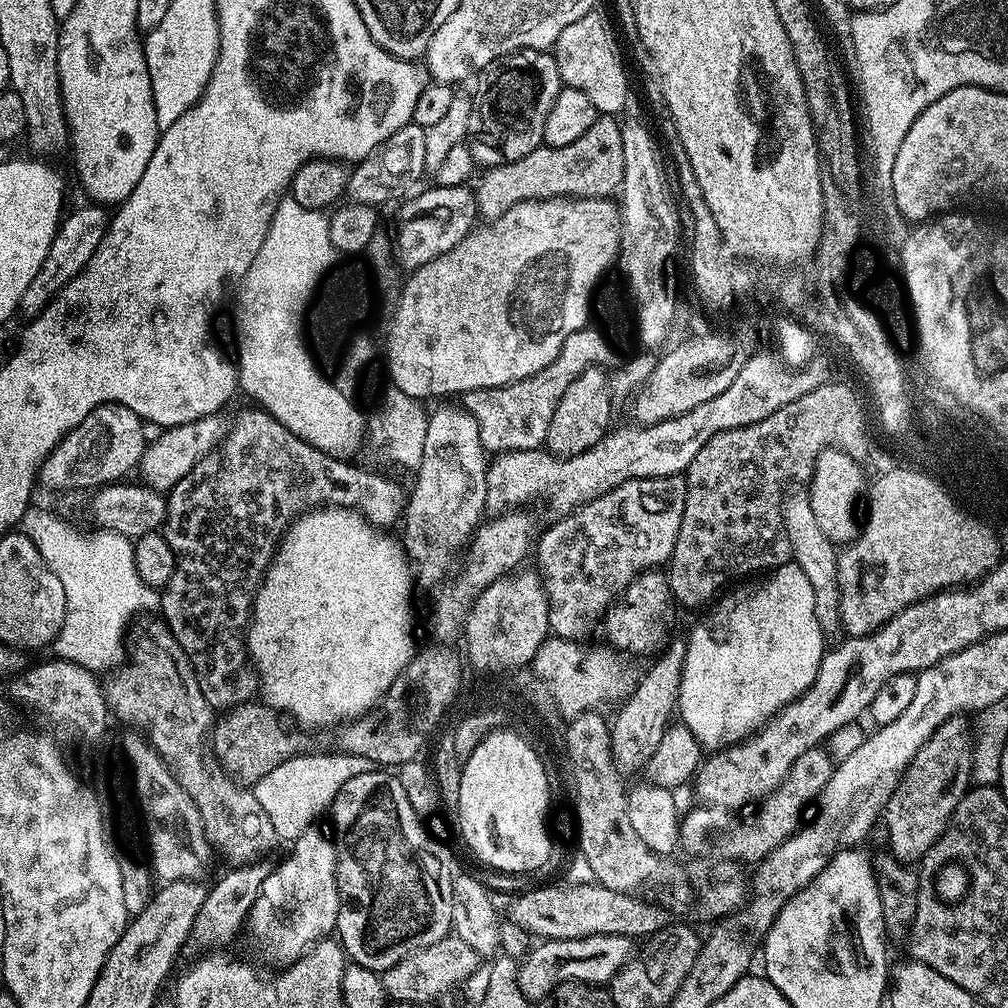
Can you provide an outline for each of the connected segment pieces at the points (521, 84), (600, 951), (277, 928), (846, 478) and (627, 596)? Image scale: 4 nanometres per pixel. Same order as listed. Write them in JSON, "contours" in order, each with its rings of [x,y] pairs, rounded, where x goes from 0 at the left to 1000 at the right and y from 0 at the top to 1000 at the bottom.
{"contours":[[[[521,48],[518,54],[498,56],[485,63],[478,72],[480,80],[476,83],[476,92],[471,92],[468,112],[466,113],[462,144],[471,162],[478,165],[505,163],[514,157],[522,157],[532,147],[540,143],[540,125],[546,105],[558,86],[551,55],[544,50]]],[[[593,927],[592,929],[582,929],[581,931],[569,931],[568,933],[542,933],[532,938],[525,943],[524,947],[515,953],[515,964],[513,966],[513,976],[517,980],[518,986],[525,994],[535,994],[547,988],[548,981],[555,976],[577,976],[580,978],[603,978],[611,965],[616,964],[623,953],[628,951],[627,944],[628,930],[614,929],[613,927]]],[[[309,819],[302,826],[289,834],[286,853],[271,860],[256,883],[256,891],[252,891],[252,899],[244,914],[244,925],[258,936],[262,948],[274,958],[285,958],[299,952],[306,942],[316,937],[318,933],[328,930],[333,923],[335,911],[335,883],[333,882],[333,847],[331,837],[316,819]]],[[[820,444],[810,456],[806,474],[800,480],[800,491],[808,506],[808,514],[815,530],[826,538],[844,538],[851,531],[849,499],[852,496],[854,499],[859,476],[857,480],[857,468],[849,460],[852,460],[850,453],[841,452],[831,444]]],[[[655,565],[635,568],[615,588],[601,608],[598,619],[600,618],[599,627],[603,630],[602,638],[619,649],[647,646],[650,648],[658,644],[665,631],[663,618],[667,615],[667,603],[669,604],[669,596],[667,586],[663,583],[662,570]]]]}

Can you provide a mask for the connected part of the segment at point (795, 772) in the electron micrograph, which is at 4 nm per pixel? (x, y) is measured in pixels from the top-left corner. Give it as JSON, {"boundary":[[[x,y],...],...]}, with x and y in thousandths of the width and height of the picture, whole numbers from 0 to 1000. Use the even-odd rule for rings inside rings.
{"boundary":[[[816,741],[800,744],[800,748],[792,751],[786,759],[786,767],[778,773],[777,780],[753,799],[754,810],[747,813],[733,813],[730,811],[733,809],[718,804],[680,805],[674,814],[674,840],[680,841],[687,851],[732,853],[742,859],[753,857],[795,820],[794,805],[802,797],[805,799],[813,795],[814,786],[823,776],[826,763],[826,751]]]}

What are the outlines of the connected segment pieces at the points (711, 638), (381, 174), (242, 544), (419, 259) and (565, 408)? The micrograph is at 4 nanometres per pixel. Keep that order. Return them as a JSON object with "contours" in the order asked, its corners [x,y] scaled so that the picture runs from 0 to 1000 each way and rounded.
{"contours":[[[[783,558],[777,560],[776,563],[763,566],[757,573],[750,573],[745,577],[738,577],[735,579],[738,580],[736,580],[735,583],[728,584],[723,591],[715,590],[713,594],[701,604],[703,607],[688,621],[687,628],[682,628],[681,631],[683,640],[681,641],[681,653],[677,661],[673,710],[676,710],[674,713],[677,715],[677,718],[683,722],[685,728],[687,728],[694,738],[695,743],[702,748],[712,746],[716,742],[722,742],[725,738],[733,738],[734,735],[739,734],[741,730],[750,729],[767,710],[771,710],[784,696],[788,696],[792,693],[808,677],[808,673],[812,669],[812,661],[815,657],[819,646],[819,632],[816,625],[813,624],[812,613],[808,609],[808,581],[804,581],[804,573],[800,573],[800,569],[796,569],[796,565],[790,559]]],[[[407,122],[397,126],[368,151],[356,160],[346,172],[343,194],[346,199],[379,204],[397,193],[409,181],[422,172],[422,128]]],[[[250,404],[254,405],[244,406],[239,411],[238,418],[235,421],[234,419],[231,420],[227,424],[222,437],[214,444],[198,454],[188,468],[184,473],[181,473],[165,492],[167,498],[165,533],[168,542],[171,543],[172,550],[175,551],[175,561],[166,582],[158,588],[157,603],[158,606],[163,606],[163,611],[161,610],[162,618],[166,619],[168,625],[173,629],[177,641],[181,641],[181,645],[192,665],[192,673],[196,673],[196,685],[200,685],[200,692],[204,692],[204,696],[212,704],[235,702],[237,698],[247,697],[255,689],[256,685],[250,681],[250,674],[254,671],[246,671],[247,665],[251,663],[250,660],[242,663],[242,659],[222,659],[222,655],[230,655],[230,651],[222,651],[222,627],[226,627],[226,631],[230,631],[230,619],[248,618],[250,613],[250,596],[254,594],[254,587],[258,583],[258,577],[261,575],[263,567],[266,566],[266,562],[270,559],[271,552],[274,551],[275,543],[282,529],[290,521],[290,517],[296,512],[301,512],[303,508],[310,507],[311,504],[332,502],[335,504],[348,504],[356,508],[366,520],[374,525],[381,526],[384,525],[381,524],[384,520],[389,520],[392,516],[394,519],[400,513],[403,503],[403,484],[400,484],[395,477],[388,476],[385,472],[376,472],[376,467],[367,466],[371,468],[364,468],[363,465],[356,464],[353,460],[344,460],[344,455],[336,454],[334,451],[326,450],[318,447],[317,444],[311,443],[310,440],[305,440],[299,433],[294,433],[284,423],[280,423],[280,419],[273,417],[261,404]]],[[[465,184],[428,186],[398,206],[395,230],[391,232],[394,261],[398,261],[407,270],[413,269],[456,242],[469,229],[470,218],[474,216],[472,192]]],[[[596,364],[580,367],[558,391],[544,423],[540,444],[556,453],[573,451],[595,438],[604,426],[607,399],[601,370]]]]}

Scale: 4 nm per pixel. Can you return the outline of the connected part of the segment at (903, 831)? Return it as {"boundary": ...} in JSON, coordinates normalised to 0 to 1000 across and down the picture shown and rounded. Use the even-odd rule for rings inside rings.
{"boundary":[[[959,709],[938,712],[938,716],[929,721],[927,728],[917,737],[915,744],[911,744],[893,771],[893,778],[875,807],[875,821],[877,817],[881,824],[881,837],[885,840],[882,841],[884,848],[890,853],[916,854],[937,826],[954,792],[965,781],[965,726],[965,719]]]}

